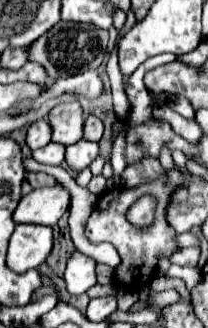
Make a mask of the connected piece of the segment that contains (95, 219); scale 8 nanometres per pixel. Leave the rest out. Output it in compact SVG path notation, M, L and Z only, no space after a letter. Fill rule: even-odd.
M173 169L167 173L167 181L171 181L171 185L167 185L167 181L153 181L153 183L145 183L137 189L117 189L117 191L107 191L105 195L99 197L95 211L89 217L89 223L85 227L85 237L91 243L103 243L109 241L121 255L121 265L119 265L119 283L123 283L127 289L139 289L141 283L151 281L155 267L157 267L157 257L159 255L167 255L171 257L171 253L177 249L173 237L175 231L171 231L165 219L165 207L167 207L167 197L171 197L171 189L179 187L179 171ZM143 195L151 195L157 201L155 207L155 219L151 227L145 229L137 229L127 221L127 211L129 207Z

